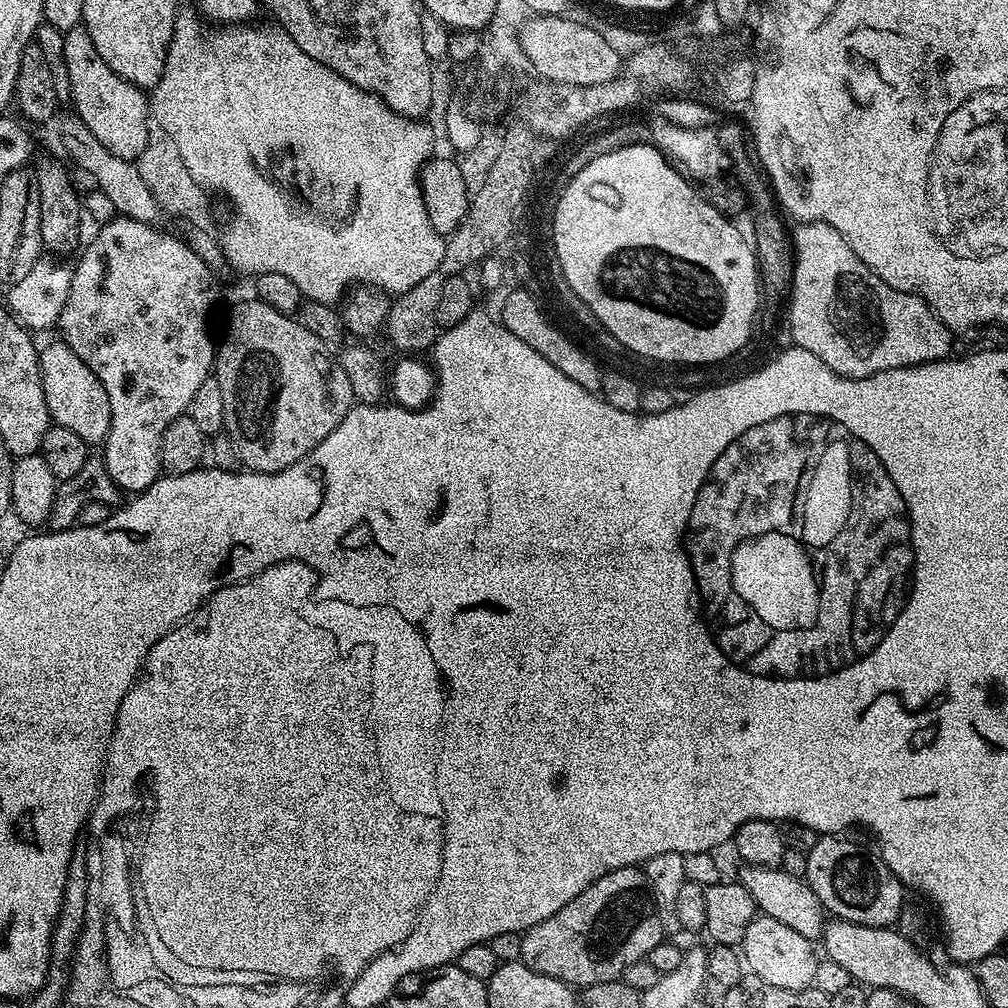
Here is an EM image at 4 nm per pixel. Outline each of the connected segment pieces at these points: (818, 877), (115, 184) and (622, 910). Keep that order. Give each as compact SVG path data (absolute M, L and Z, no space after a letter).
M836 834L821 835L820 841L814 846L814 850L807 852L808 875L806 879L814 890L814 894L818 894L818 898L824 904L825 909L833 917L875 928L887 928L895 925L900 919L901 910L906 907L905 885L901 884L899 878L889 870L887 862L880 859L875 851L867 852L866 849L859 848L852 840L840 839L844 838Z
M79 117L70 118L66 124L66 132L71 138L66 139L64 144L75 162L98 184L97 189L114 203L116 212L129 220L157 223L156 220L162 216L162 209L138 173L136 164L110 153L110 150L102 146L94 134L91 134Z
M639 867L607 872L578 898L566 902L558 914L524 929L519 963L573 986L619 980L630 965L646 960L654 946L665 943L664 924L656 908L657 901Z

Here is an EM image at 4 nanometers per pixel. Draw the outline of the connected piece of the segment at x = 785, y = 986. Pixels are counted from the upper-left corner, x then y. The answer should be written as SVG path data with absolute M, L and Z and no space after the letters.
M760 914L750 922L750 926L746 926L746 934L742 941L742 960L747 971L762 978L763 982L770 982L771 986L782 987L783 990L802 990L814 985L818 952L816 956L812 948L815 948L813 941L802 938L802 934L790 930L790 926L782 926L782 922L774 922L774 918Z

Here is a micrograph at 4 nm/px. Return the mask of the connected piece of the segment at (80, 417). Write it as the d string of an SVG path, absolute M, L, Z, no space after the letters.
M57 342L48 344L39 349L40 373L42 374L42 386L46 394L46 406L48 415L53 421L66 430L74 430L78 438L85 440L89 446L103 445L104 439L110 430L110 398L98 382L94 370L74 354L69 344Z

